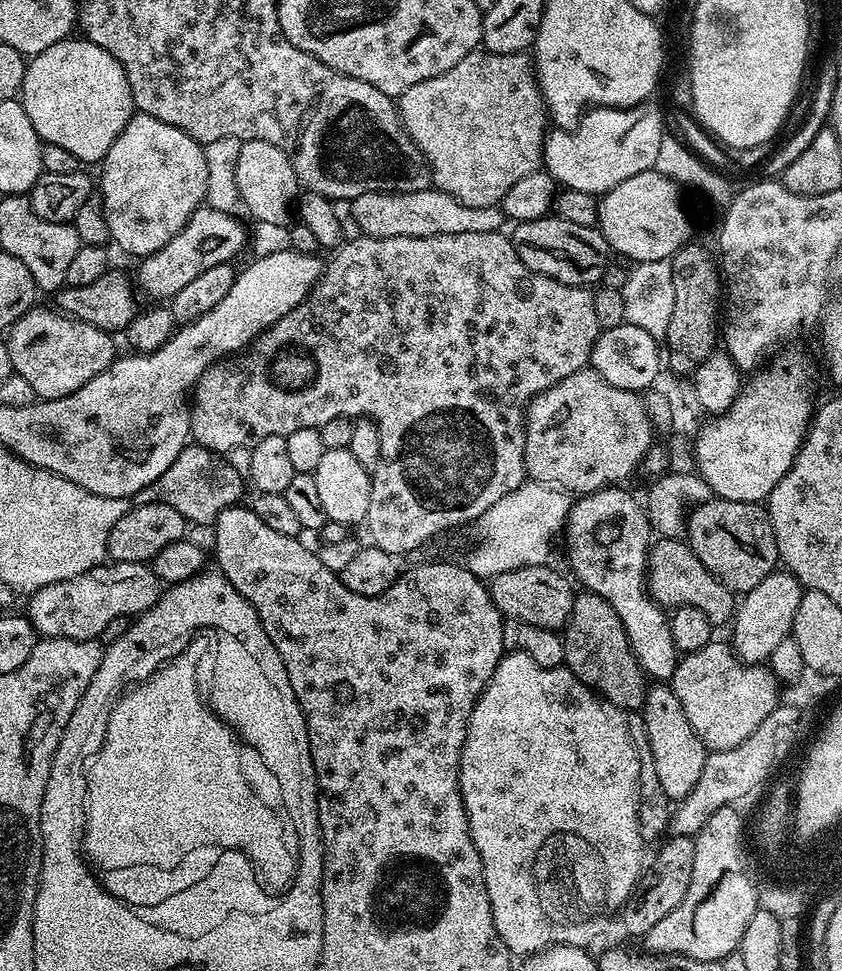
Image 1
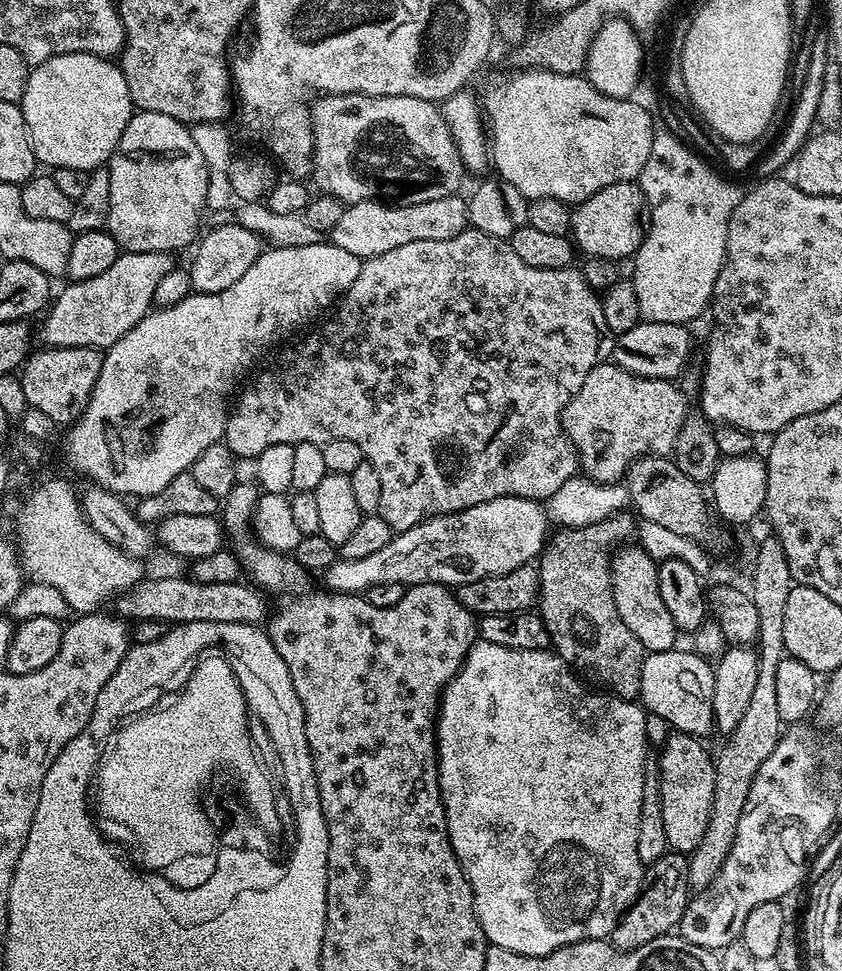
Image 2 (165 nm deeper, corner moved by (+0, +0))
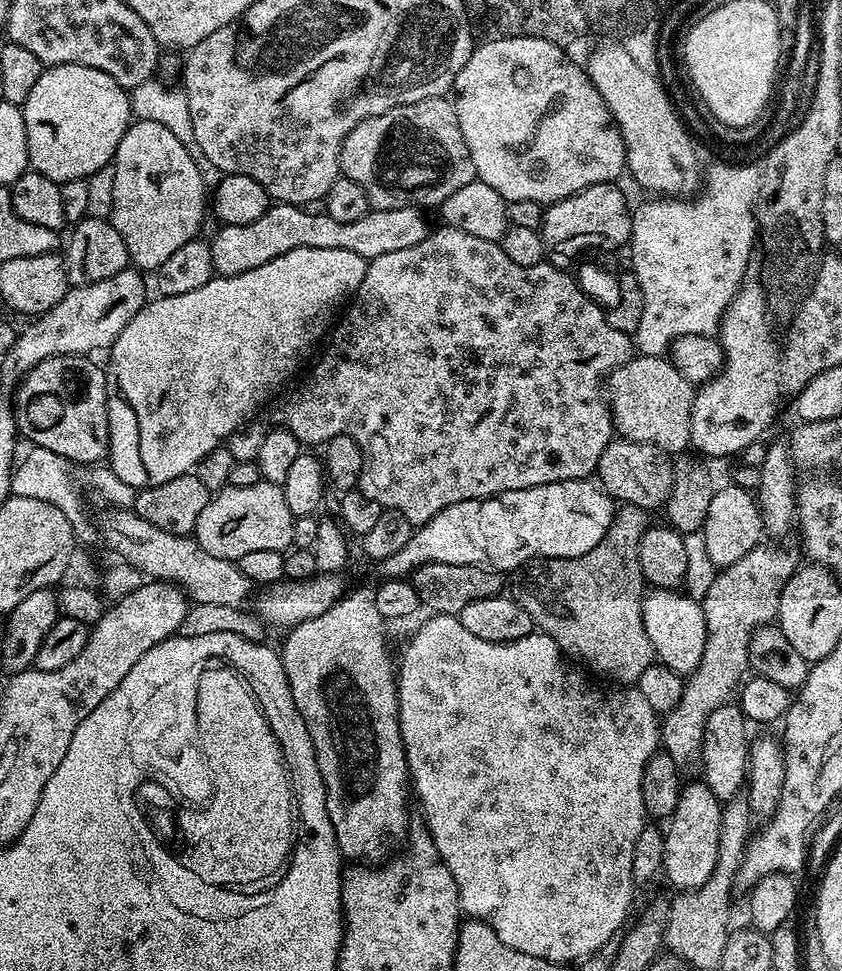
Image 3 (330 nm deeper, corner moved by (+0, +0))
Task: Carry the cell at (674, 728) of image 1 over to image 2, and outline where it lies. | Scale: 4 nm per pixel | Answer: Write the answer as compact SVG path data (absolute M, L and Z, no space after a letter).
M675 730L667 733L664 749L658 752L660 762L660 793L662 794L662 823L666 825L666 842L674 852L691 854L698 842L702 842L702 834L706 834L706 822L710 822L710 806L714 806L714 778L716 766L713 753L704 749L703 739Z

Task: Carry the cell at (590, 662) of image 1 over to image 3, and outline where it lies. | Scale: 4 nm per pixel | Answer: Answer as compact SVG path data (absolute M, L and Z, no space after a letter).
M633 504L617 507L610 530L606 530L602 542L598 542L594 550L586 550L586 554L578 558L550 556L529 563L523 569L524 577L520 580L518 599L526 614L530 614L533 625L543 635L549 636L565 657L573 656L574 659L581 660L589 673L609 676L612 679L609 681L620 686L635 685L644 671L654 663L652 643L642 622L646 581L640 565L640 543L642 534L650 527L648 516L650 512L647 508L639 508Z

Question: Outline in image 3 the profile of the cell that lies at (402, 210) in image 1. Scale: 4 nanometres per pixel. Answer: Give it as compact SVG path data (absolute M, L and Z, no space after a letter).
M273 203L266 214L262 214L262 218L258 218L258 222L250 222L246 226L234 226L226 224L217 227L216 237L211 237L212 245L212 270L217 277L237 276L246 270L254 270L258 266L266 266L266 262L270 262L274 258L278 258L282 254L286 254L290 250L298 250L299 248L325 248L326 250L354 250L354 254L371 258L381 256L382 254L394 254L394 250L406 250L406 246L418 246L418 242L422 242L422 238L426 238L430 231L430 225L423 211L418 208L395 208L394 210L386 210L378 212L369 211L368 215L358 218L358 222L346 222L339 224L334 222L334 218L330 218L323 211L309 210L304 206L295 204Z

